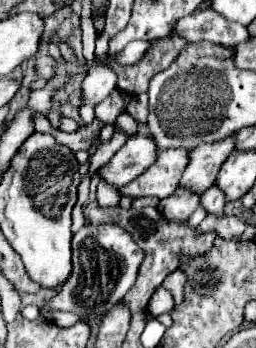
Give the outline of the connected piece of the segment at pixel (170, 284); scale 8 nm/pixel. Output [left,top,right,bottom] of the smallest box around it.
[162,270,186,304]

